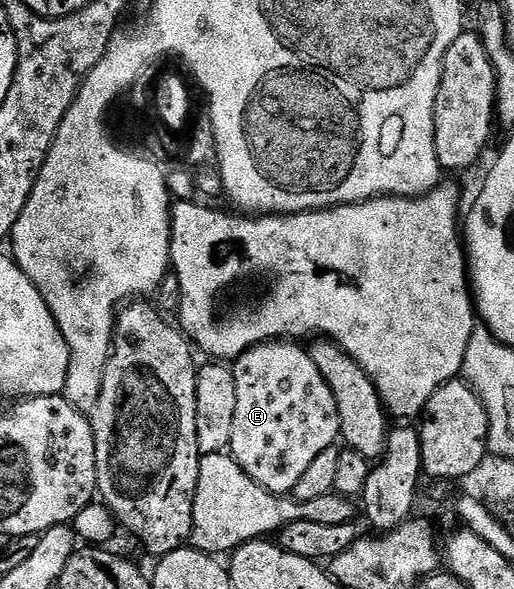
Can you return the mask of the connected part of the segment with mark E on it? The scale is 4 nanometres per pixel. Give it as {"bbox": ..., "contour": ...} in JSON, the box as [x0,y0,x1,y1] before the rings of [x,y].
{"bbox":[228,339,339,495],"contour":[[[293,339],[265,341],[251,347],[243,356],[232,362],[235,375],[235,427],[231,430],[228,452],[237,460],[239,467],[255,479],[267,491],[282,495],[292,494],[295,483],[307,472],[307,467],[327,447],[337,445],[339,407],[335,407],[335,395],[327,387],[327,379],[319,375],[308,348]]]}

